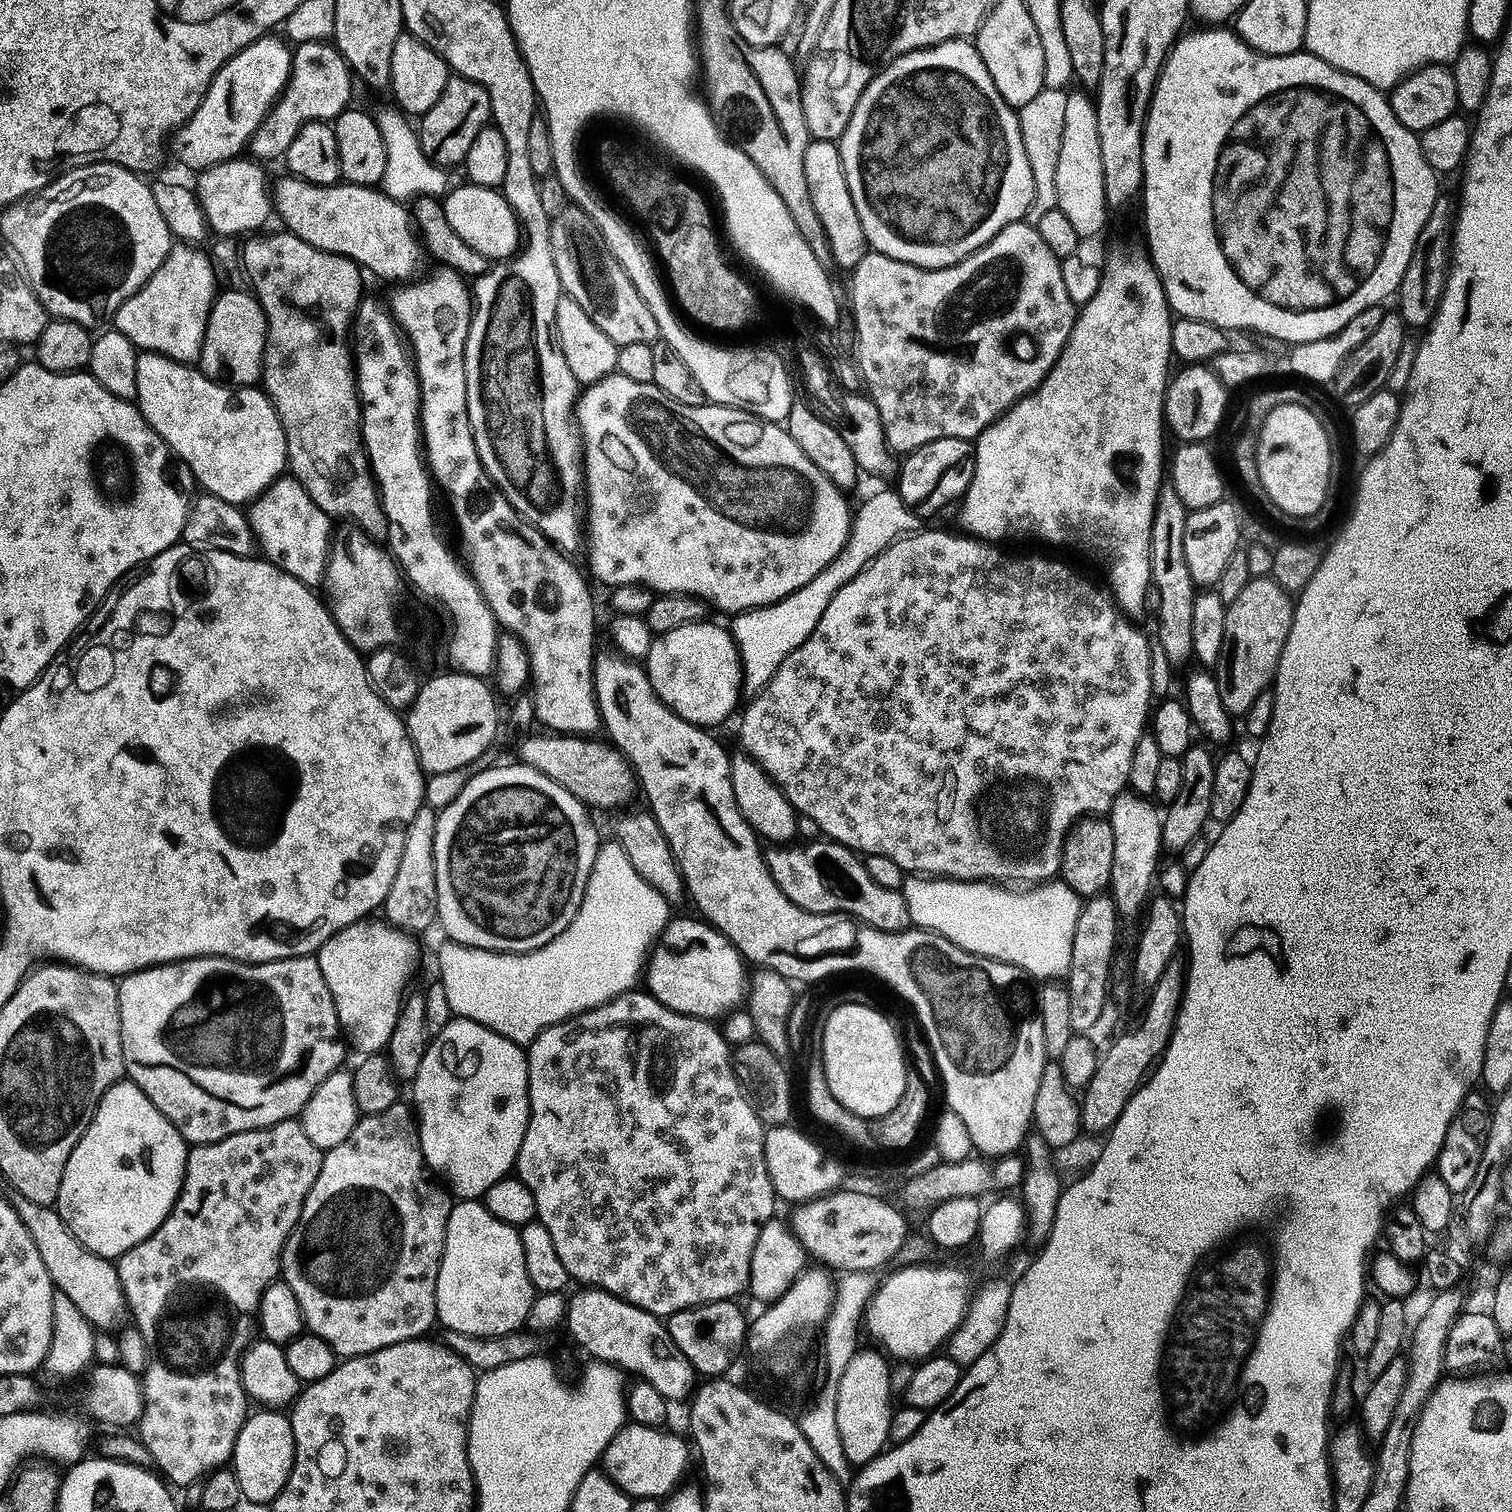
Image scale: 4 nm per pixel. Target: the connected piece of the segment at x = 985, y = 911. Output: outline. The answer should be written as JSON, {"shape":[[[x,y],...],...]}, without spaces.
{"shape":[[[908,878],[904,881],[902,891],[906,906],[910,910],[910,918],[917,929],[936,932],[972,955],[1018,966],[1037,981],[1056,982],[1067,977],[1082,898],[1077,892],[1070,890],[1070,886],[1064,883],[1063,879],[1057,878],[1027,890],[1013,890],[1008,886],[971,880]]]}

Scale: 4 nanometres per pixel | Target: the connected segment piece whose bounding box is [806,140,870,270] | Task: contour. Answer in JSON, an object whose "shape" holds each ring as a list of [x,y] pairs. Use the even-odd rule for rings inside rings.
{"shape":[[[813,140],[809,144],[806,150],[806,179],[810,182],[810,195],[814,197],[814,207],[822,218],[822,226],[826,226],[826,238],[830,238],[835,267],[855,270],[870,254],[870,249],[866,230],[862,230],[862,218],[858,218],[858,210],[846,182],[839,143]]]}

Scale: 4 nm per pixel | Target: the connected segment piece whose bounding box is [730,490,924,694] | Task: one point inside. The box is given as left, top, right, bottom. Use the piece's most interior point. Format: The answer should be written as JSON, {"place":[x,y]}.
{"place":[765,637]}

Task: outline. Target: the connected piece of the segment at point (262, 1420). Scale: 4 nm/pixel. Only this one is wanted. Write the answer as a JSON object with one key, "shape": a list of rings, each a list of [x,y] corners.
{"shape":[[[260,1410],[257,1416],[256,1413],[249,1415],[236,1443],[234,1457],[234,1470],[238,1474],[238,1483],[242,1485],[245,1501],[249,1505],[272,1505],[278,1494],[282,1494],[295,1461],[294,1430],[288,1416],[280,1410]]]}

